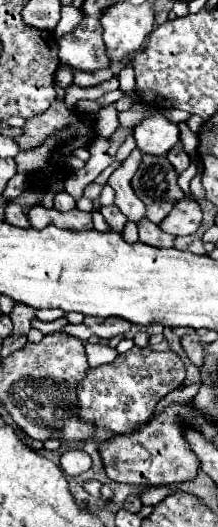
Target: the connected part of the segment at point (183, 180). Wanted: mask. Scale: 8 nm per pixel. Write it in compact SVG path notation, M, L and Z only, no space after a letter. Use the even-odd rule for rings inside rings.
M192 161L191 165L178 177L178 185L181 187L185 196L190 195L190 182L196 175L197 166L195 162Z

